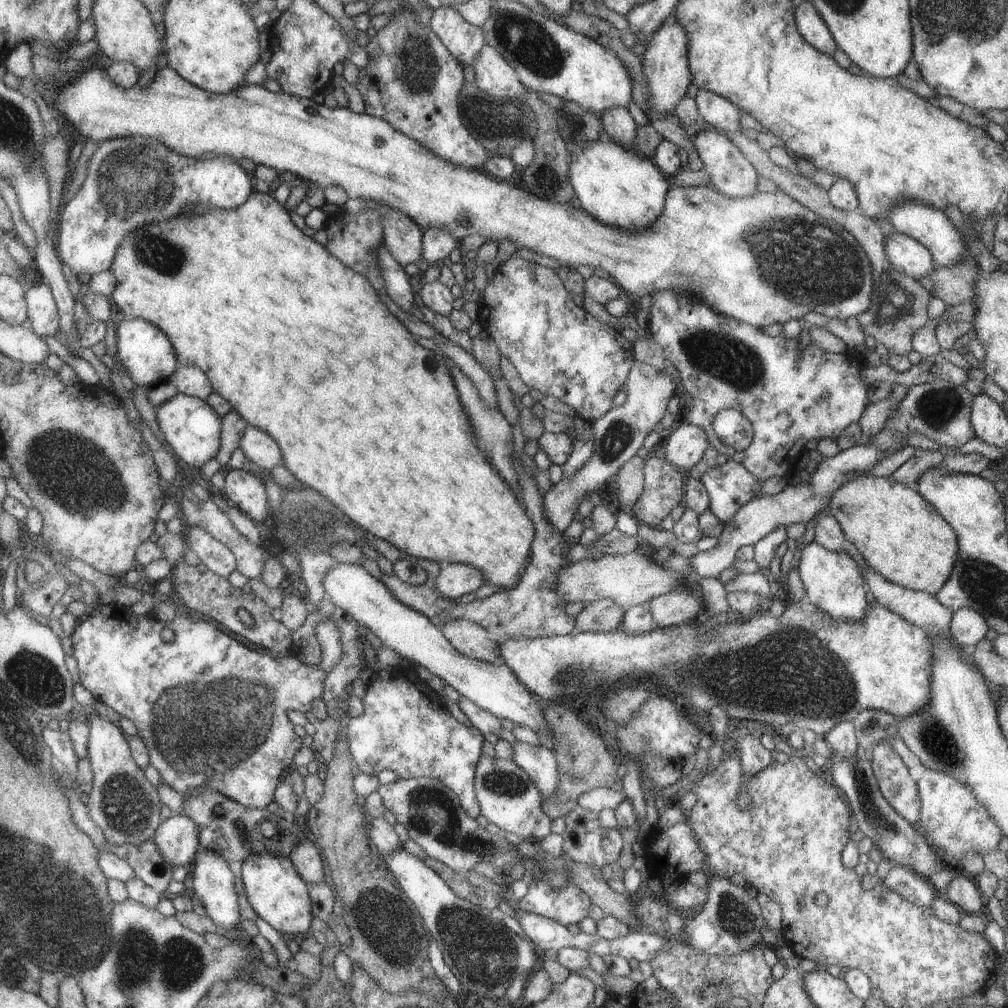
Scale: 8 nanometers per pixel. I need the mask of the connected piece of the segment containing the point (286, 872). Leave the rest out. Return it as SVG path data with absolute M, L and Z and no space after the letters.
M273 852L250 855L247 853L241 864L241 882L249 907L261 921L267 922L280 934L306 936L310 933L313 916L307 886L286 856L279 856Z

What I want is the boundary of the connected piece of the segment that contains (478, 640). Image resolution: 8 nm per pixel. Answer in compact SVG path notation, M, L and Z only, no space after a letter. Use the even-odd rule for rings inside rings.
M449 620L439 629L443 637L462 656L489 664L501 662L497 643L479 626L467 620Z

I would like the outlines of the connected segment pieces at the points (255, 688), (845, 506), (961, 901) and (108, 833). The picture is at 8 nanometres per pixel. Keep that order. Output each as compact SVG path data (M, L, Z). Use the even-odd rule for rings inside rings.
M114 602L109 605L99 604L95 608L89 608L88 616L75 626L75 630L73 630L69 638L71 638L71 648L73 649L72 656L77 661L79 683L85 690L95 696L96 701L109 706L120 717L130 720L135 725L135 729L137 729L136 735L146 747L150 765L159 773L161 781L167 784L167 788L175 790L183 798L195 796L195 792L201 792L201 790L207 788L207 790L223 794L227 799L233 800L244 808L265 809L265 806L273 801L273 792L277 784L282 782L283 776L292 767L295 752L303 746L301 739L293 733L293 725L289 721L287 713L291 711L310 712L311 702L315 698L321 698L325 676L333 673L335 664L339 662L339 656L341 656L339 628L335 626L334 614L325 618L323 628L325 628L325 634L327 634L329 654L323 654L323 658L321 658L321 662L317 666L299 662L292 654L271 658L265 652L257 652L257 650L245 648L235 638L227 636L221 630L216 630L213 624L209 624L209 622L203 619L197 619L196 622L193 622L189 616L184 616L184 614L176 616L175 614L173 620L167 623L162 622L152 614L146 613L144 616L135 616L131 613L129 607L117 606ZM167 625L173 631L173 636L175 637L171 642L163 642L161 634L159 634Z
M862 475L839 486L829 498L829 514L839 522L845 540L857 548L857 552L873 570L902 588L925 592L935 596L952 569L956 555L954 530L942 516L913 488L897 482L893 477Z
M959 869L951 872L951 880L943 894L946 900L955 904L964 914L979 914L985 909L985 905L972 877Z
M90 713L86 719L89 722L86 758L89 760L93 776L92 790L88 794L89 802L85 806L89 818L101 828L105 840L110 844L141 844L145 840L153 839L155 828L162 822L159 811L163 805L155 788L145 779L143 770L133 762L128 737L117 724L109 722L105 717Z

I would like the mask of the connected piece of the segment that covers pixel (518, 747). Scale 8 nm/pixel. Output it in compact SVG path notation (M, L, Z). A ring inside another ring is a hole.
M521 741L513 742L511 761L525 770L542 796L555 796L557 788L557 762L553 752L543 746L531 746Z

